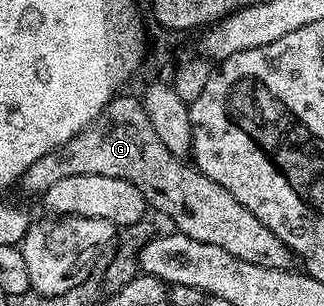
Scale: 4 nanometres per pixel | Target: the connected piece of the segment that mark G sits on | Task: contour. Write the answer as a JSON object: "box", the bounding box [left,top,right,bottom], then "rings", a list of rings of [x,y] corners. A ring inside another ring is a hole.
{"box":[18,96,292,268],"rings":[[[123,96],[112,97],[97,119],[73,135],[73,139],[41,155],[41,159],[19,178],[18,188],[41,195],[49,191],[53,183],[69,179],[69,175],[109,175],[113,179],[125,179],[141,191],[143,200],[152,210],[164,213],[175,224],[172,226],[189,235],[189,239],[213,243],[213,247],[221,247],[221,251],[229,251],[229,255],[237,255],[237,259],[245,259],[245,263],[257,263],[257,267],[292,268],[291,249],[281,243],[253,211],[241,207],[221,183],[213,183],[213,179],[206,177],[194,164],[170,154],[169,148],[157,137],[140,98]]]}

